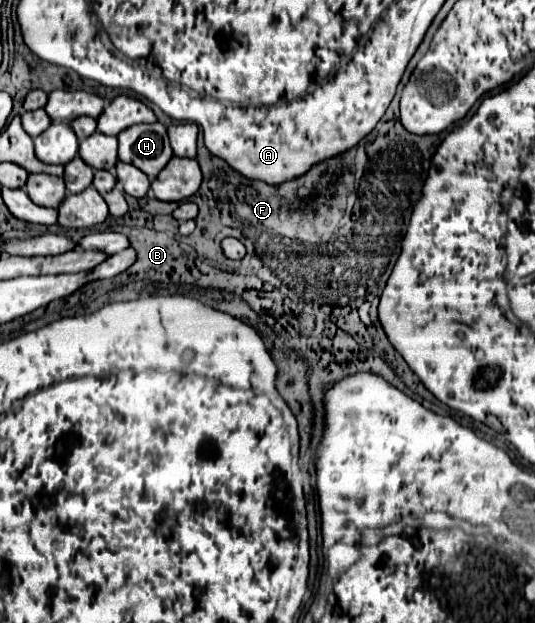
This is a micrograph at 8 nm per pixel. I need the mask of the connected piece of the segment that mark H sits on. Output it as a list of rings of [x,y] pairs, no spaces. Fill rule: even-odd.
[[[161,121],[133,125],[121,131],[117,139],[119,139],[119,159],[125,163],[133,163],[143,173],[147,173],[149,179],[155,179],[173,157],[167,127]]]

